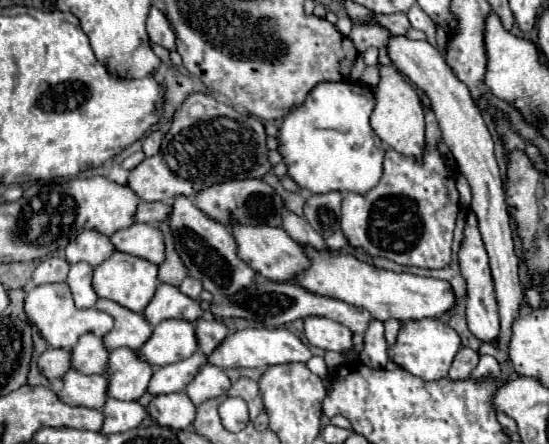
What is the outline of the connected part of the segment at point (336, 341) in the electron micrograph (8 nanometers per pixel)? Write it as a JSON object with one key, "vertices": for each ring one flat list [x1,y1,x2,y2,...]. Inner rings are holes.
{"vertices":[[307,317,305,319,305,337,309,345,325,351,353,353,353,331,345,325,325,319,325,317]]}

